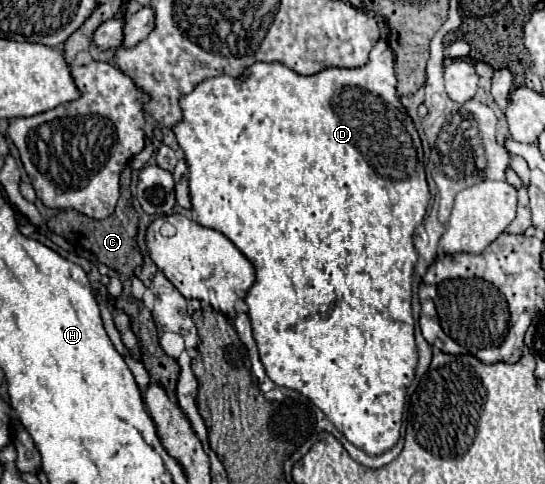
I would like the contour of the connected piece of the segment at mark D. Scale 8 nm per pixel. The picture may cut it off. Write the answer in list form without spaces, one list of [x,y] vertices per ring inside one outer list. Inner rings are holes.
[[[378,41],[366,65],[358,69],[332,67],[310,77],[298,75],[282,63],[254,63],[240,79],[220,75],[202,81],[190,95],[184,95],[180,99],[180,107],[184,113],[184,121],[174,127],[174,133],[180,147],[184,149],[190,169],[188,181],[192,211],[196,211],[200,225],[224,233],[254,265],[256,271],[256,281],[246,293],[244,303],[248,305],[252,333],[266,375],[276,385],[288,387],[308,397],[334,423],[334,427],[364,453],[380,455],[392,449],[400,437],[406,389],[412,383],[418,365],[412,317],[412,275],[418,253],[414,249],[412,235],[416,225],[422,223],[430,201],[430,191],[422,165],[422,145],[412,119],[408,117],[396,95],[392,49],[388,49],[386,41]]]

